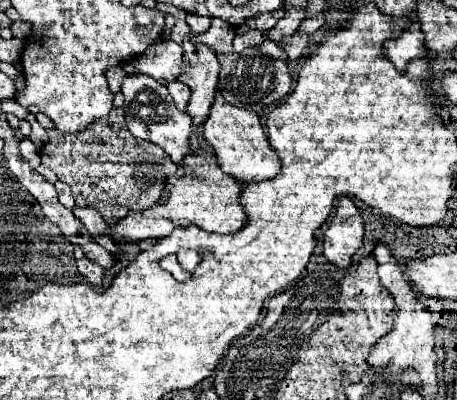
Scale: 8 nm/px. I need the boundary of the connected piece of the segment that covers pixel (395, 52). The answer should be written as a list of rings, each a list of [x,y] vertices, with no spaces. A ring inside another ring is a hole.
[[[412,22],[412,26],[408,30],[404,30],[404,36],[400,36],[398,40],[390,40],[384,48],[386,58],[396,66],[396,70],[406,70],[408,62],[414,58],[428,58],[428,48],[424,46],[424,38],[422,38],[422,30],[418,22]]]

